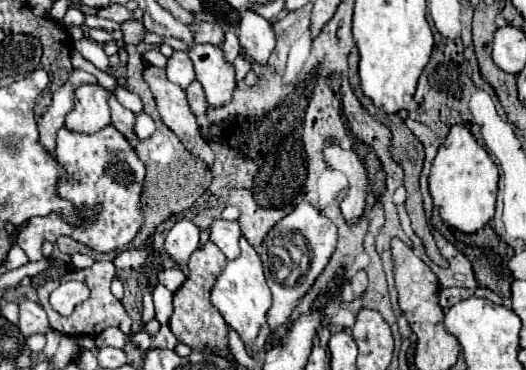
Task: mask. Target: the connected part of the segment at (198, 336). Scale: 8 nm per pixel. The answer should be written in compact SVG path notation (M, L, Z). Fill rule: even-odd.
M208 240L202 248L192 252L192 258L188 260L190 274L182 288L174 292L174 314L170 316L170 330L176 334L178 342L190 346L192 350L226 350L228 348L228 324L220 316L220 312L210 302L212 286L216 284L216 278L220 276L220 270L224 270L228 258L220 254L220 248Z

